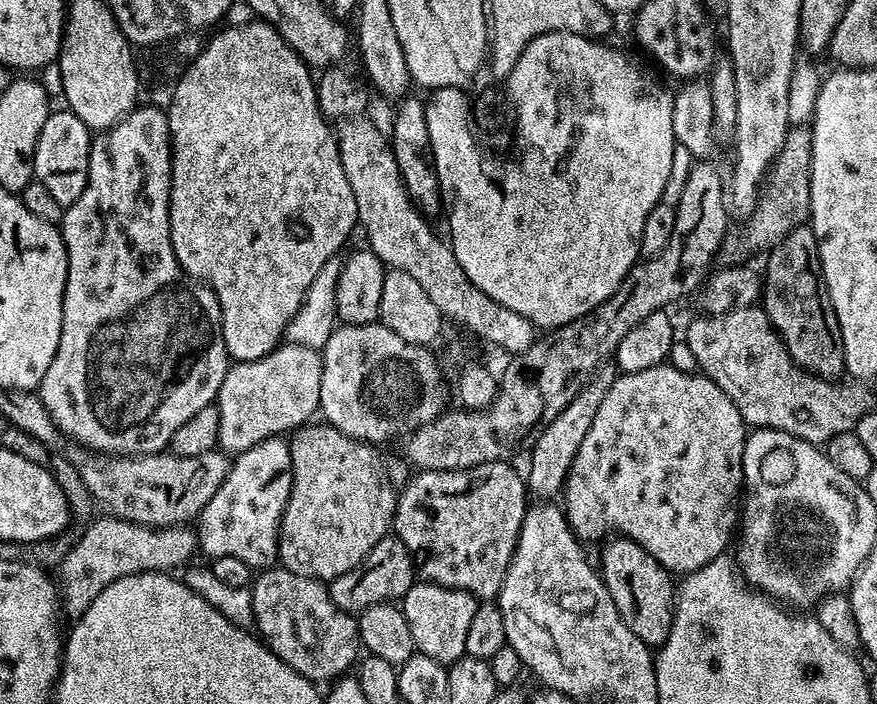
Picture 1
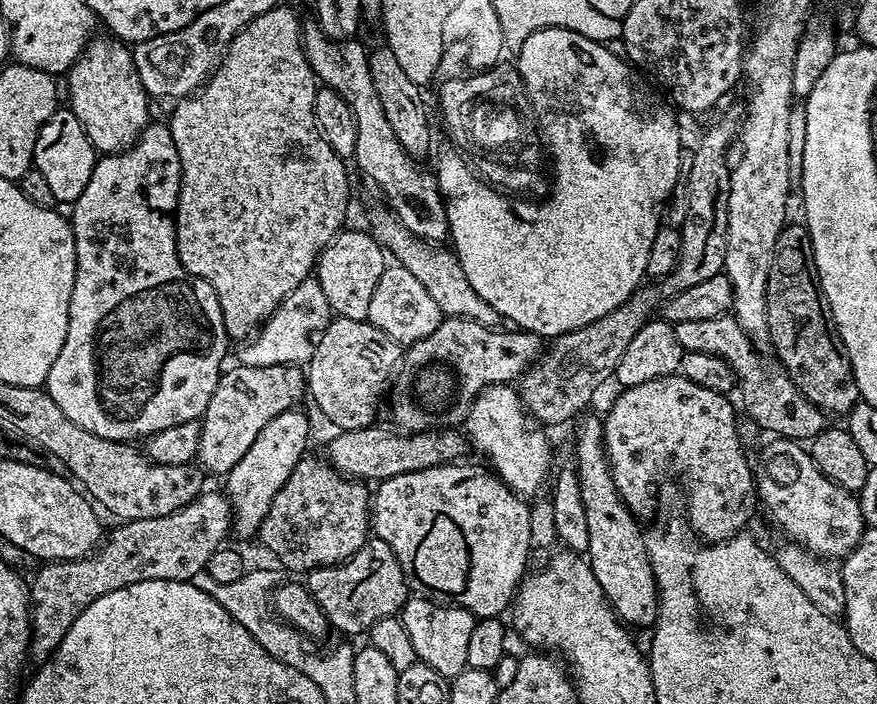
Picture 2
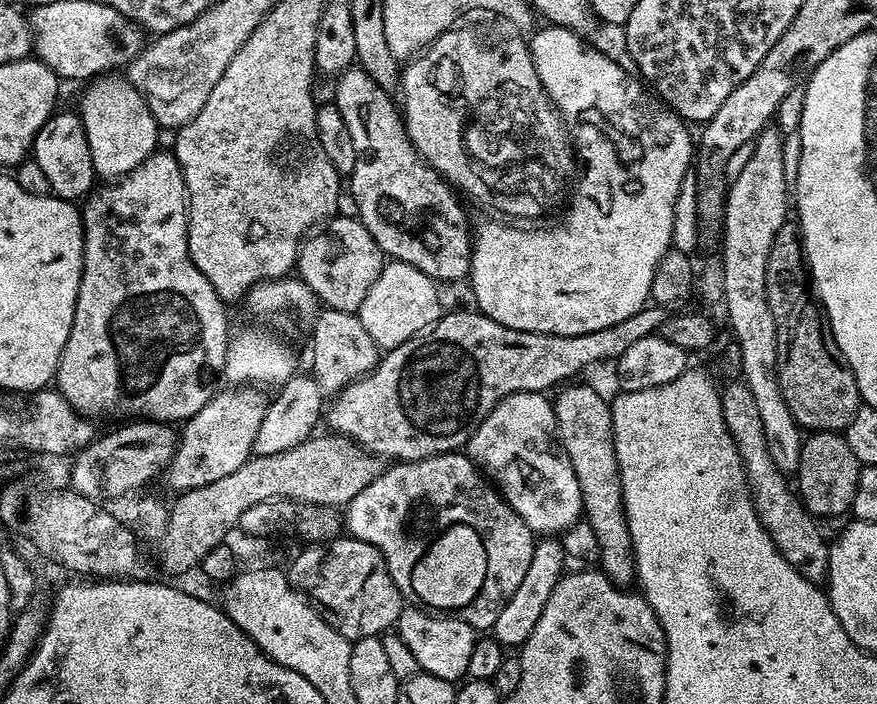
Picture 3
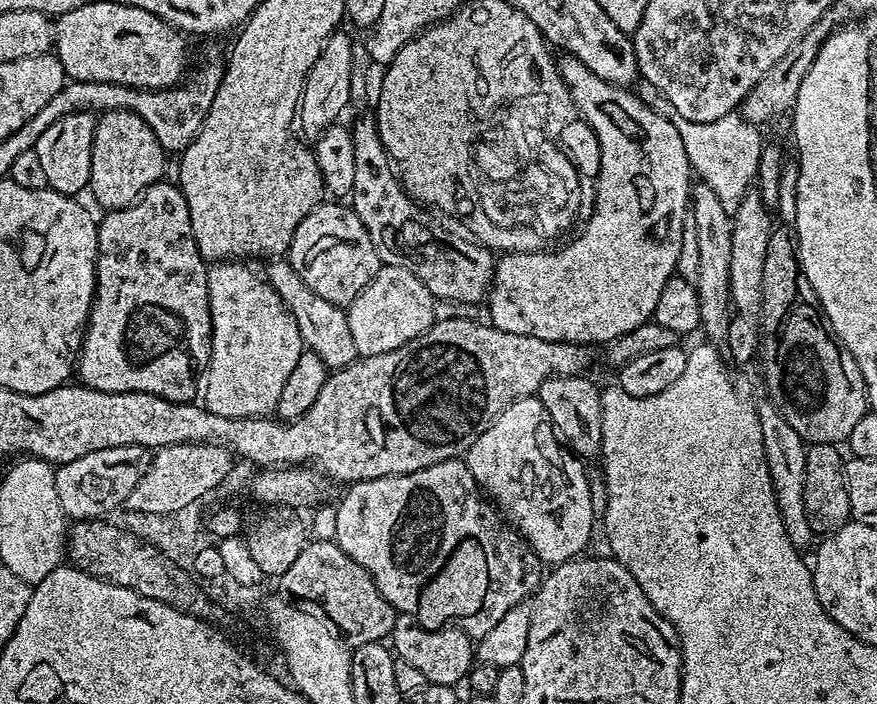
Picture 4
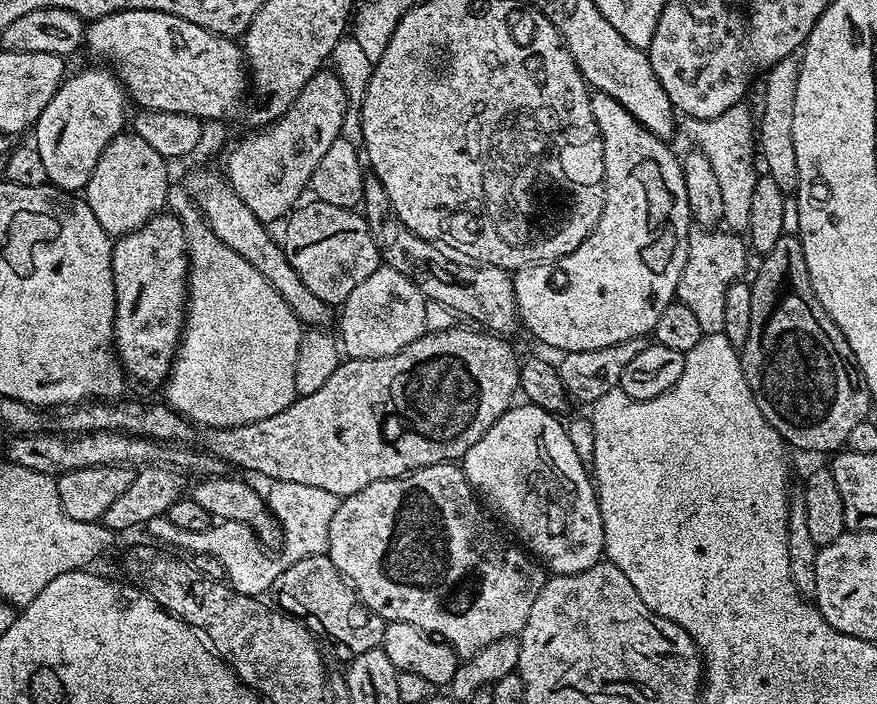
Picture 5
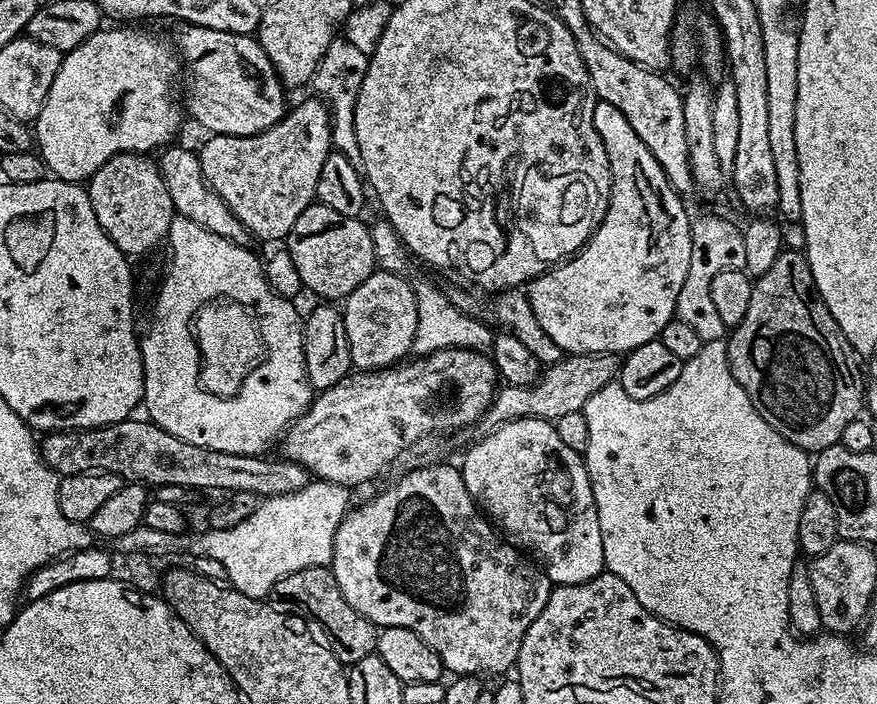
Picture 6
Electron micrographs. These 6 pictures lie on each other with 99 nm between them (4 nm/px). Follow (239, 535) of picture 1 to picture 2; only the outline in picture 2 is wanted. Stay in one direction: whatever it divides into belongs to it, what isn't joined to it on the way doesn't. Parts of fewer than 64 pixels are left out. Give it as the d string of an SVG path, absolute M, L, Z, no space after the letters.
M300 410L278 414L266 425L262 434L254 438L254 446L242 454L242 462L234 466L227 474L228 489L226 495L232 506L231 531L240 538L252 538L259 533L262 520L274 502L274 494L282 490L286 478L298 466L300 459L309 451L308 448L308 420Z

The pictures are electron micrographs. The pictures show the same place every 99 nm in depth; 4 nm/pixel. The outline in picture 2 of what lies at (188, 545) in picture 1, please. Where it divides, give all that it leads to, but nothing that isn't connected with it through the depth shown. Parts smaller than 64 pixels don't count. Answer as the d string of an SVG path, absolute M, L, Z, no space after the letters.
M205 490L182 510L162 518L130 520L115 525L112 537L105 539L91 554L80 560L57 560L44 568L30 584L30 623L32 639L28 642L29 661L43 662L58 650L66 630L102 594L122 590L143 580L187 580L207 569L210 554L218 550L230 536L232 506L227 495Z

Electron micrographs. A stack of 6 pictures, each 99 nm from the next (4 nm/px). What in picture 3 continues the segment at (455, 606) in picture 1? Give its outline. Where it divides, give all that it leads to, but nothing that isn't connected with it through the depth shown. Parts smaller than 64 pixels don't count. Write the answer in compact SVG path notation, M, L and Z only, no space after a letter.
M405 606L400 611L398 635L406 646L410 646L422 672L429 672L443 680L460 682L468 676L470 653L478 639L477 629L471 628L465 620L458 620L451 614L433 614L423 608Z

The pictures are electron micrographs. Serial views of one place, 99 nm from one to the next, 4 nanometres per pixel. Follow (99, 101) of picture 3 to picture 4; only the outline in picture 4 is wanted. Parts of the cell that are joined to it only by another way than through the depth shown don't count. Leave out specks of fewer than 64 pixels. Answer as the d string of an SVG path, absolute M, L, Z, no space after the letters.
M129 108L110 109L101 111L96 121L94 130L94 142L92 143L92 161L90 162L90 178L88 188L92 196L101 204L101 209L111 210L114 208L125 208L136 203L150 185L157 183L164 172L164 159L166 153L164 147L154 138L154 130L138 118Z

